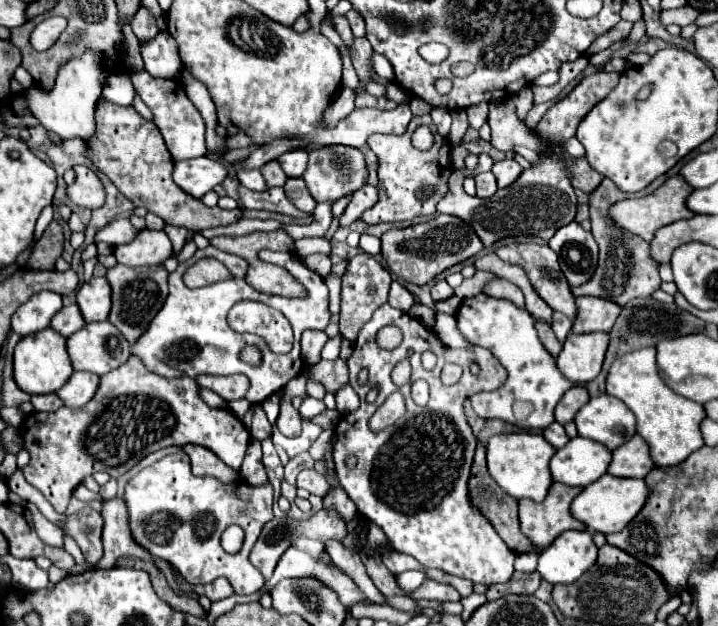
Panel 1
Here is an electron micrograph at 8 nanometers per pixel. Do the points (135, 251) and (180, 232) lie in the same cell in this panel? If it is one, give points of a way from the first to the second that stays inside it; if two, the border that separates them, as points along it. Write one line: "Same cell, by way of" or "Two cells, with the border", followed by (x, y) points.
Two cells, with the border (164, 230), (172, 243), (174, 255)

